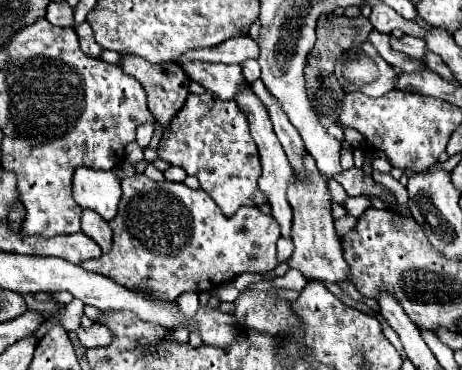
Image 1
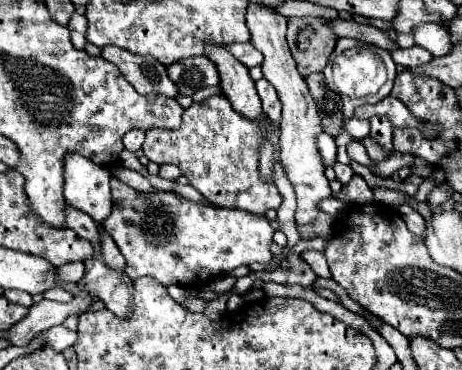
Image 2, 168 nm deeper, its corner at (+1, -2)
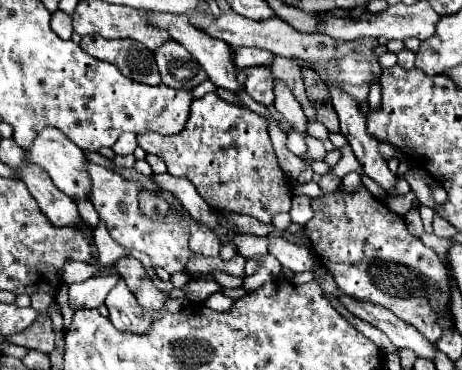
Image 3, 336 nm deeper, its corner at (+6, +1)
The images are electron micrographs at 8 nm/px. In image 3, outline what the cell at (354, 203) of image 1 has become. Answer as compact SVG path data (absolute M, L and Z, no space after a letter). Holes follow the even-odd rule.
M295 195L293 197L293 207L289 211L291 221L305 225L309 221L309 217L313 217L313 207L311 207L311 197L307 195Z

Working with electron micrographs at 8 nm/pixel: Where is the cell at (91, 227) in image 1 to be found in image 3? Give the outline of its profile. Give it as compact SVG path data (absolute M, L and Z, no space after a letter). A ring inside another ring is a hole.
M121 257L113 263L113 269L127 281L129 289L137 289L139 285L139 279L145 275L145 269L143 265L137 261L137 259L131 259L131 257Z

